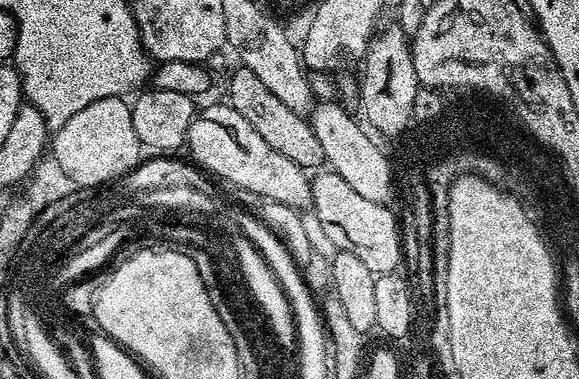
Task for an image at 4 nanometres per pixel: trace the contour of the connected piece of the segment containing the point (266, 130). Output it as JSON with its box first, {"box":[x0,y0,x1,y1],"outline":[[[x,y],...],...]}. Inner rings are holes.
{"box":[227,67,326,171],"outline":[[[237,67],[230,75],[227,103],[232,109],[239,111],[239,115],[243,115],[243,119],[247,119],[251,127],[255,127],[255,132],[267,143],[267,147],[279,151],[279,155],[287,155],[287,159],[291,159],[291,163],[295,163],[300,169],[317,171],[326,164],[323,147],[319,139],[315,139],[308,120],[302,114],[283,107],[283,103],[279,103],[279,99],[275,99],[275,95],[271,95],[271,91],[267,91],[263,82],[249,69]]]}

